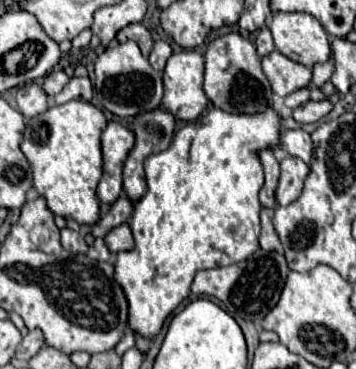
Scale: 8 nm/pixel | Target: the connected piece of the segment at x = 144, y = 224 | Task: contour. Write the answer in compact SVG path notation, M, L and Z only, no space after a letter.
M212 107L204 117L200 117L200 121L194 121L194 123L186 123L182 129L178 129L174 133L174 139L170 143L170 147L166 151L160 151L156 155L150 155L146 161L144 161L144 169L146 169L146 179L148 179L148 191L146 195L136 203L134 207L134 213L132 213L132 233L134 233L134 241L136 241L136 247L132 251L126 251L126 253L118 253L116 255L116 281L122 285L126 297L128 297L128 305L130 305L130 315L128 315L128 323L130 327L144 335L144 337L154 337L166 317L188 297L190 293L190 283L194 279L194 275L202 269L214 269L214 267L224 267L224 265L232 265L236 261L242 261L246 259L248 255L252 255L260 245L258 245L258 235L260 235L260 201L258 201L258 191L264 183L264 169L262 169L262 163L258 159L258 151L264 149L264 133L272 133L272 147L278 147L280 145L280 121L282 117L278 115L276 109L272 107L266 107L264 111L260 113L252 113L252 115L246 115L246 113L240 113L240 115L232 115L232 113L226 113L222 109L216 109Z

